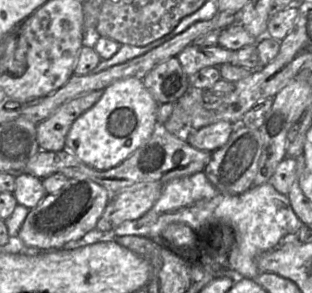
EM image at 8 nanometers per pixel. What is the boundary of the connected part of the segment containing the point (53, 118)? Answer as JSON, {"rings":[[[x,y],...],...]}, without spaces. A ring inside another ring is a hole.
{"rings":[[[96,90],[75,97],[61,105],[50,117],[37,124],[37,142],[40,150],[62,151],[66,136],[73,122],[90,109],[103,95],[104,90]]]}

